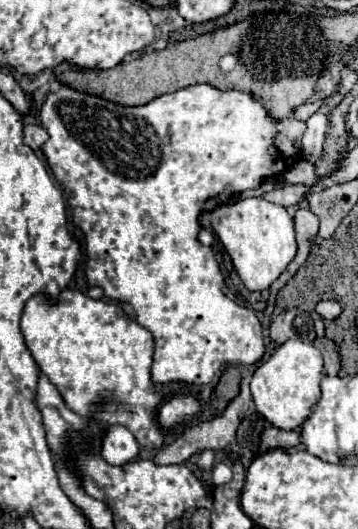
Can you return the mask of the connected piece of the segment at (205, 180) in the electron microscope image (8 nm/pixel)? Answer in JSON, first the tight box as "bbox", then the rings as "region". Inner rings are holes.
{"bbox":[40,83,306,385],"region":[[[198,83],[198,85],[190,85],[184,87],[180,91],[174,93],[166,93],[160,95],[152,101],[148,101],[146,105],[138,105],[138,107],[126,107],[126,105],[118,105],[112,101],[106,101],[102,97],[90,95],[90,93],[82,93],[76,91],[68,85],[62,85],[56,93],[48,93],[46,101],[42,103],[40,109],[40,121],[46,127],[50,139],[42,145],[42,151],[46,155],[46,161],[54,173],[54,177],[62,183],[62,189],[68,197],[70,203],[70,211],[74,223],[84,231],[86,235],[86,277],[90,285],[102,287],[104,295],[108,299],[116,299],[116,301],[128,301],[138,315],[138,323],[142,327],[146,327],[156,341],[156,353],[154,353],[154,365],[152,365],[152,381],[156,385],[162,383],[170,383],[170,381],[184,381],[184,383],[196,383],[196,385],[204,385],[210,383],[212,377],[220,371],[222,365],[226,363],[236,363],[236,365],[252,365],[256,361],[262,359],[264,355],[264,341],[262,341],[262,327],[260,321],[256,317],[256,313],[252,309],[240,309],[236,303],[232,303],[224,293],[222,293],[222,285],[224,285],[224,277],[220,273],[220,265],[216,261],[216,254],[209,246],[198,243],[196,235],[200,231],[200,223],[198,223],[198,215],[202,209],[214,209],[218,203],[222,203],[226,197],[232,197],[234,193],[242,193],[246,189],[258,189],[266,179],[278,177],[280,173],[284,173],[286,169],[290,169],[296,163],[296,157],[300,159],[302,147],[300,147],[300,139],[306,131],[306,123],[298,121],[294,117],[286,117],[286,119],[274,119],[266,107],[254,99],[250,93],[244,91],[222,91],[216,89],[214,85],[208,83]]]}

